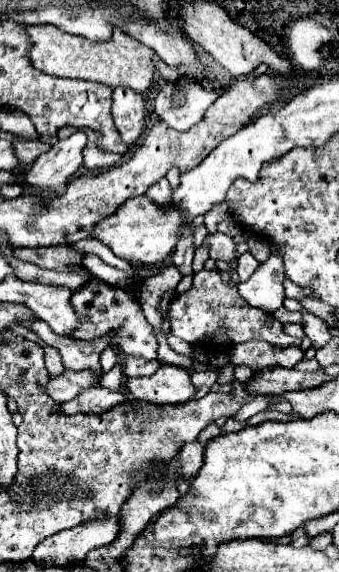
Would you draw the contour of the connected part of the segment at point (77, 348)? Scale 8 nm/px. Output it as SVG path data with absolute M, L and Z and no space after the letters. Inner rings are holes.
M33 320L33 322L21 322L29 330L37 332L39 338L43 338L45 344L53 346L61 354L62 364L65 369L73 371L99 370L99 354L109 346L109 338L101 340L77 340L77 338L65 338L55 334L47 322Z

